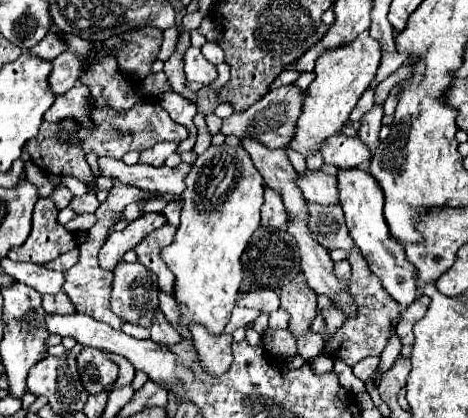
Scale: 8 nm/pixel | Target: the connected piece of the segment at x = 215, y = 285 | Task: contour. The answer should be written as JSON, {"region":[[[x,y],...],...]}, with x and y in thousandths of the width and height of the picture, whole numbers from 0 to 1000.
{"region":[[[449,347],[423,380],[410,390],[406,414],[397,419],[397,457],[393,500],[376,572],[363,591],[350,596],[346,615],[359,629],[363,648],[376,658],[372,715],[389,749],[389,778],[406,782],[410,773],[427,773],[449,797],[474,797],[491,768],[491,749],[509,715],[509,691],[517,677],[517,605],[538,567],[538,557],[556,543],[556,495],[564,486],[564,433],[560,419],[543,404],[534,371],[521,352]]]}

